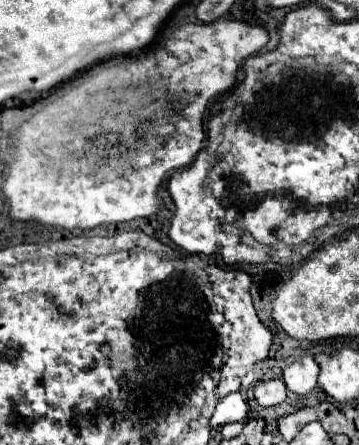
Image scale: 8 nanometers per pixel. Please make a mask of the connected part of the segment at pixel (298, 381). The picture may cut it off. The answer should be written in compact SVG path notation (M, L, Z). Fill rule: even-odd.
M302 356L300 360L288 364L284 368L284 384L290 392L294 394L308 394L316 382L318 382L318 372L320 372L320 366L316 364L314 356Z

